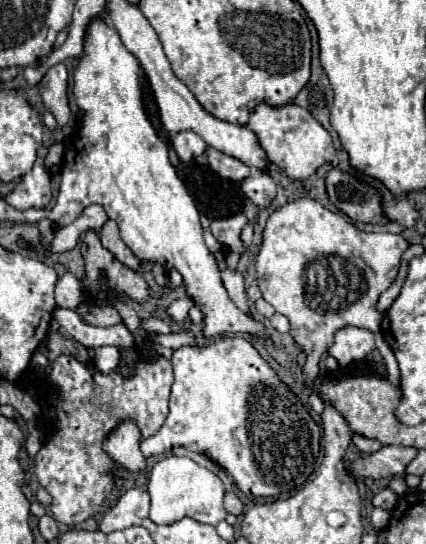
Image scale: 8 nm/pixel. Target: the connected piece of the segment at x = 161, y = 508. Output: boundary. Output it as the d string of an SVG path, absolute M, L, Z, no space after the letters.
M169 456L161 458L147 482L147 492L151 496L151 512L149 518L155 524L173 524L181 518L193 518L201 524L211 524L217 526L221 520L225 520L227 512L223 508L223 482L219 476L215 476L211 470L195 464L191 458L179 458L179 456Z

